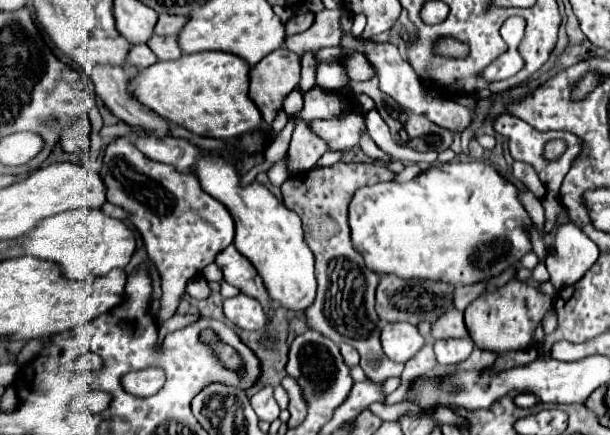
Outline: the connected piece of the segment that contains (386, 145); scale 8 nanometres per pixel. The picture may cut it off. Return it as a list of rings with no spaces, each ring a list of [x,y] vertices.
[[[366,112],[364,114],[364,124],[366,124],[366,130],[368,130],[370,138],[378,144],[378,148],[382,148],[386,154],[390,154],[396,160],[402,160],[402,162],[428,162],[428,164],[432,164],[438,158],[438,154],[434,154],[434,152],[422,154],[422,152],[406,150],[406,148],[400,148],[398,144],[394,144],[394,140],[390,138],[388,126],[380,118],[378,112]]]

